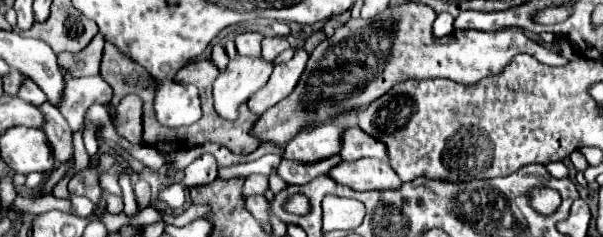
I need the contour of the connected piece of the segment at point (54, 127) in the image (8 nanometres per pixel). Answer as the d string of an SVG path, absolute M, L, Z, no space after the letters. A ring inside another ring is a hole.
M42 104L42 112L46 112L46 128L42 128L50 140L50 146L56 156L56 166L68 164L74 160L74 144L72 144L72 130L66 124L64 116L52 106L52 104Z

